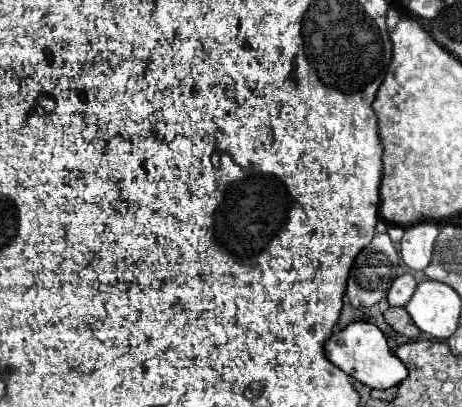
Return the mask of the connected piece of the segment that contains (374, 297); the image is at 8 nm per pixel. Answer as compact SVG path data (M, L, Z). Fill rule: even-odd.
M378 234L366 248L360 250L360 254L354 260L354 266L352 266L350 278L348 278L348 288L346 288L346 296L348 296L350 304L354 308L378 304L382 298L386 298L392 282L398 278L398 268L400 268L400 256L398 256L390 236Z

